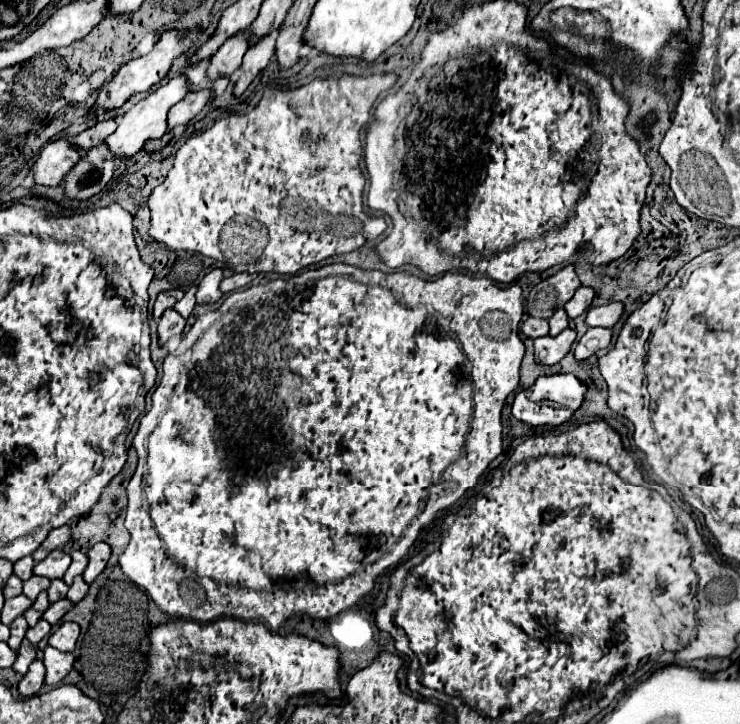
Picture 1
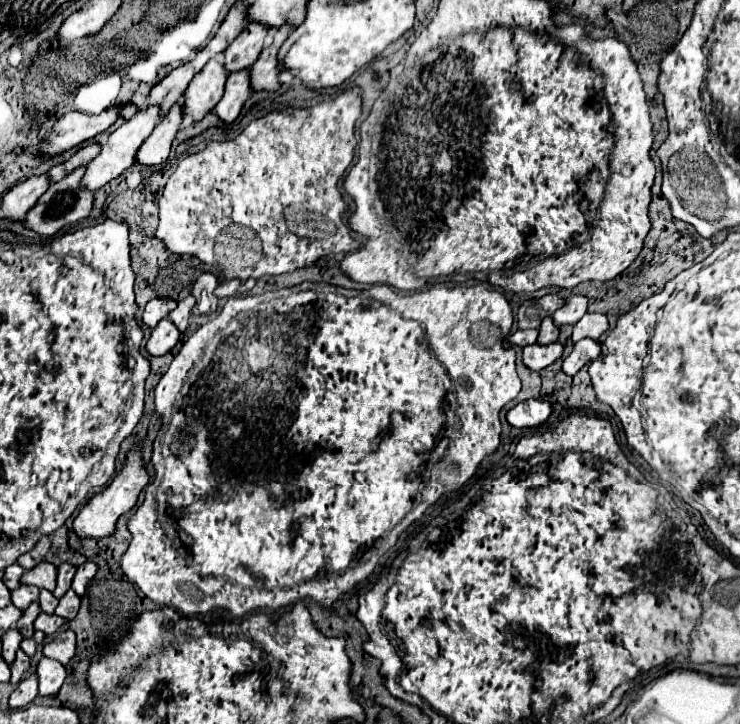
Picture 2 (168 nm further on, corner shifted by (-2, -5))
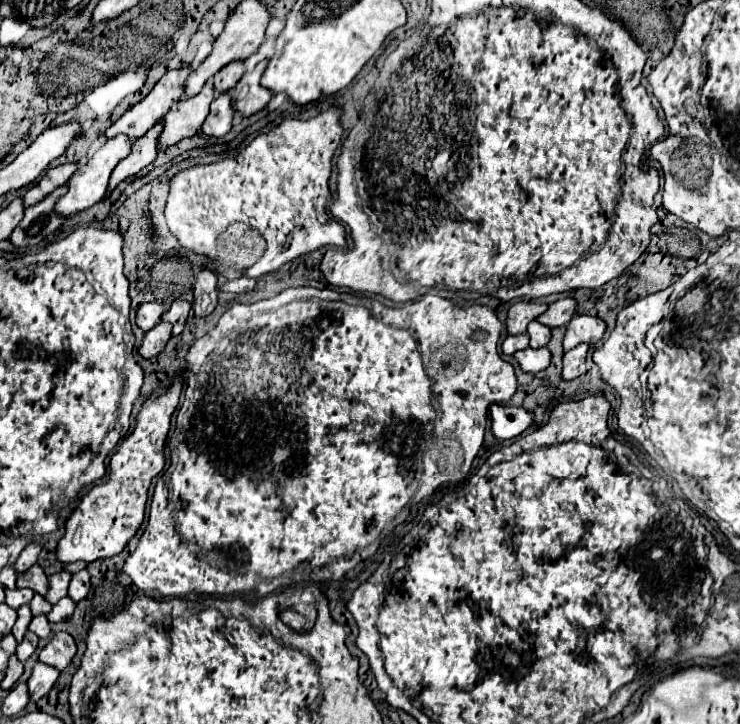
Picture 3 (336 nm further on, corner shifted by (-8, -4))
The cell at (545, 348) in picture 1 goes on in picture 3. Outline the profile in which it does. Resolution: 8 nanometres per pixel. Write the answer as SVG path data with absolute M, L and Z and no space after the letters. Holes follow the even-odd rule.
M546 347L540 349L522 349L514 353L514 359L522 367L524 373L538 373L550 365L550 351Z

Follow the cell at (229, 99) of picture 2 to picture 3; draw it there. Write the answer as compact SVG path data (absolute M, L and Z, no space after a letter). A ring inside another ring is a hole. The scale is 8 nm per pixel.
M228 91L226 95L220 95L212 101L212 107L210 107L210 113L208 113L208 119L204 121L202 125L202 133L208 135L208 137L224 137L230 127L232 127L232 117L234 117L234 107L232 107L232 101L230 101L230 93Z

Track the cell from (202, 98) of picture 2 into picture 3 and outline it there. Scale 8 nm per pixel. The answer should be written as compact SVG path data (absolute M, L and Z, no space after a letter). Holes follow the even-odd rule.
M206 83L198 95L178 101L162 119L164 129L158 137L158 145L166 149L186 137L194 137L200 131L214 97L216 97L214 87Z

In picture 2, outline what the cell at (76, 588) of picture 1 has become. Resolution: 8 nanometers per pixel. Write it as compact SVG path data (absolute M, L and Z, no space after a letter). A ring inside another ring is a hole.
M70 588L62 598L60 598L60 604L56 608L54 614L66 618L66 620L72 620L76 614L78 614L78 608L80 608L80 596Z

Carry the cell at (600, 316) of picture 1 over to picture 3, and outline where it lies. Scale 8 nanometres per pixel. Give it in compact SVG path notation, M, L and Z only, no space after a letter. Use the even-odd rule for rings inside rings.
M578 315L568 323L562 347L564 347L564 351L570 351L572 347L576 347L580 343L588 343L588 345L598 343L602 339L604 331L606 331L606 323L602 319L590 317L590 315Z

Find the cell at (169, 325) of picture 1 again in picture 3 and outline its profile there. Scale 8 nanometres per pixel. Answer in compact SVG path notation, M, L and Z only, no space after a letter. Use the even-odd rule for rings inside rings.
M160 321L158 325L154 325L144 335L144 339L142 339L140 347L138 347L138 353L142 357L156 357L164 349L166 341L170 339L170 331L172 331L172 327L168 323L164 323L164 321Z

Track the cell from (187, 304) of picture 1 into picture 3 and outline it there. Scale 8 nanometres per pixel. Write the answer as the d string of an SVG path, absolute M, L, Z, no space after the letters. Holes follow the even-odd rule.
M178 299L178 301L174 301L174 303L170 305L170 309L162 315L162 321L172 323L172 335L180 335L180 333L182 333L190 309L192 309L192 305L190 305L188 301Z

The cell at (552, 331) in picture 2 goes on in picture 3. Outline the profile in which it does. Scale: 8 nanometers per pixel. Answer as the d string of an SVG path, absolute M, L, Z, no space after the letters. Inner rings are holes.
M532 321L532 323L528 325L528 331L526 331L526 333L530 335L530 347L532 347L532 349L546 347L546 343L548 343L550 337L552 337L550 329L548 329L546 325L538 323L538 321Z

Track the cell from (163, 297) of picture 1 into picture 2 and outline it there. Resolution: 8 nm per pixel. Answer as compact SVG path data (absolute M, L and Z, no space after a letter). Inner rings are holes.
M158 298L158 300L150 300L148 304L146 304L146 310L144 310L144 316L142 316L142 320L150 326L150 328L154 328L162 318L166 318L168 316L168 312L170 310L174 310L176 308L176 300L168 300L168 298Z

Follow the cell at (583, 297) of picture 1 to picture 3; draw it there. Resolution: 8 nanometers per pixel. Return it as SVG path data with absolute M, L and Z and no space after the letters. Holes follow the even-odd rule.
M568 297L568 299L560 299L556 303L550 303L548 309L536 321L554 329L554 327L560 327L560 325L568 325L574 315L576 315L576 301Z

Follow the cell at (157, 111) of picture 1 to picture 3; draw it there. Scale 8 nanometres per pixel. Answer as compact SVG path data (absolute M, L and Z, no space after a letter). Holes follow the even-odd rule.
M118 135L118 137L114 137L114 139L106 139L106 141L100 145L100 149L96 149L96 153L92 155L92 159L90 159L84 167L80 167L80 169L68 179L68 191L56 201L54 213L60 215L60 217L70 217L70 215L76 215L78 211L84 211L84 209L92 207L94 203L102 201L112 169L116 167L116 163L118 163L120 159L124 159L124 157L128 155L130 147L132 147L132 141L130 141L126 135Z

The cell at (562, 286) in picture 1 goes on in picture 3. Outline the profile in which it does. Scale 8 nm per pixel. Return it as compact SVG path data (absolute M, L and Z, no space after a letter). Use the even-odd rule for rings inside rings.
M518 301L508 309L506 315L506 333L508 335L520 335L526 333L526 325L534 321L538 315L546 311L546 305L532 303L532 301Z

